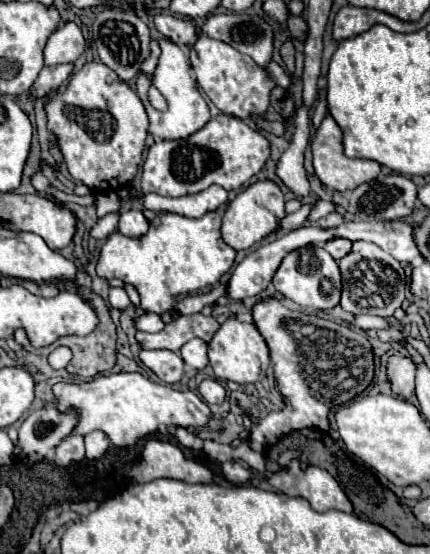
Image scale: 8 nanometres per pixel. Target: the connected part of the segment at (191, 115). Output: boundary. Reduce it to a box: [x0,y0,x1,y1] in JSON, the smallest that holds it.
[136,39,210,139]

